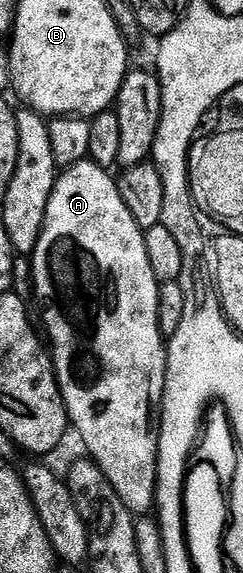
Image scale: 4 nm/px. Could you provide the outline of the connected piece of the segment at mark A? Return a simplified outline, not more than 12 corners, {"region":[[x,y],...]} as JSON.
{"region":[[58,173],[33,284],[67,296],[55,379],[132,514],[157,500],[165,360],[116,177]]}

